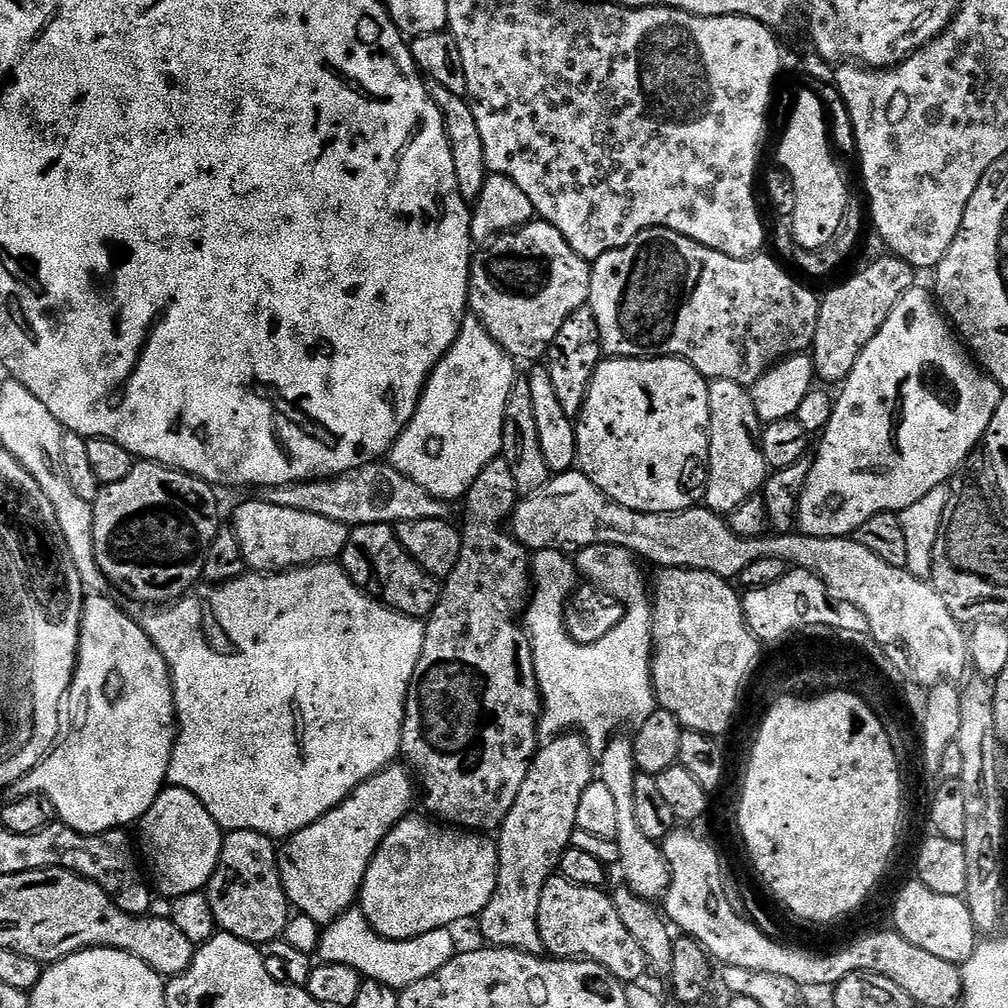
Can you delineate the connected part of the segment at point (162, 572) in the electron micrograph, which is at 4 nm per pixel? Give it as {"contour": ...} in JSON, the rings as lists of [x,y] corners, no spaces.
{"contour":[[[154,460],[133,463],[122,482],[105,484],[92,503],[94,554],[109,585],[148,606],[167,606],[201,583],[206,550],[220,533],[217,489]]]}

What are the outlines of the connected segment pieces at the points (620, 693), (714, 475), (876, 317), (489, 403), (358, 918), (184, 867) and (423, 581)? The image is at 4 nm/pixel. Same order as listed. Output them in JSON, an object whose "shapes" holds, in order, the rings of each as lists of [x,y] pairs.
{"shapes":[[[[595,544],[589,548],[579,549],[578,556],[584,563],[582,576],[596,576],[605,590],[616,592],[624,600],[628,600],[628,616],[624,616],[624,624],[608,636],[608,640],[600,640],[596,648],[576,648],[568,636],[564,636],[564,628],[560,628],[560,600],[572,592],[572,564],[565,553],[558,548],[541,548],[530,560],[530,599],[522,613],[522,627],[528,633],[528,641],[532,647],[536,681],[540,687],[541,710],[538,717],[538,732],[541,737],[555,738],[575,730],[583,736],[588,749],[593,754],[602,753],[613,737],[627,724],[639,726],[650,714],[658,711],[656,691],[652,689],[652,598],[650,584],[644,581],[641,561],[622,546],[606,546]]],[[[714,380],[708,386],[710,422],[708,423],[708,485],[704,491],[703,507],[727,517],[742,502],[757,495],[770,475],[766,458],[760,449],[758,433],[762,425],[758,410],[754,410],[752,393],[738,382]]],[[[894,255],[874,262],[868,268],[860,268],[845,284],[823,293],[818,314],[818,330],[810,349],[817,377],[828,384],[839,385],[848,379],[854,362],[866,350],[866,346],[878,334],[878,330],[890,318],[890,310],[898,306],[902,294],[917,283],[917,273],[905,260]]],[[[465,315],[454,346],[428,377],[414,418],[402,430],[390,453],[394,470],[418,482],[434,498],[463,501],[474,478],[504,450],[504,415],[510,390],[518,379],[517,365],[482,326],[477,316]]],[[[359,910],[343,912],[318,936],[318,956],[325,964],[341,964],[358,970],[365,980],[382,982],[397,990],[408,988],[430,974],[438,974],[446,962],[450,962],[458,951],[456,940],[447,928],[439,928],[430,934],[422,934],[413,940],[391,940],[380,936],[370,926],[370,922]]],[[[166,786],[138,822],[139,828],[140,848],[147,852],[146,866],[150,868],[150,882],[157,895],[173,900],[207,887],[221,856],[224,832],[192,792]]],[[[367,524],[351,529],[338,563],[360,589],[403,616],[427,618],[434,606],[438,606],[441,585],[437,577],[426,574],[426,570],[406,554],[391,524]]]]}

